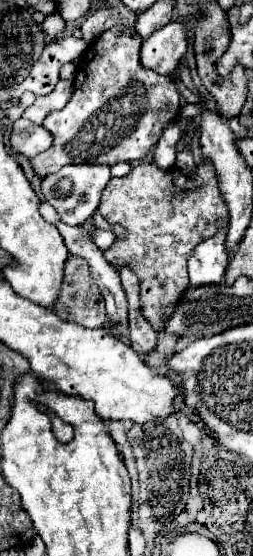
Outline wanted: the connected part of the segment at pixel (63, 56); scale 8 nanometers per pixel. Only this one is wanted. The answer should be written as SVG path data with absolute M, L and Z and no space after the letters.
M65 36L57 42L49 42L43 48L43 54L37 60L37 64L31 68L29 78L17 86L19 92L29 90L35 96L51 94L51 90L55 90L55 86L59 82L61 66L67 62L73 62L85 50L87 50L87 42L77 40L73 36Z

